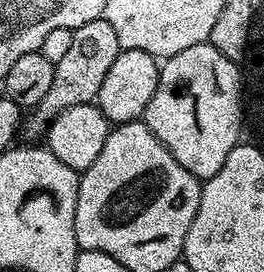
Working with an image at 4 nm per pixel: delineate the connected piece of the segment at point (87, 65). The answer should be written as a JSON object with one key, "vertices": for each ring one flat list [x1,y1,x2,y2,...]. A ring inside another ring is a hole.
{"vertices":[[105,17,92,20,74,31,72,48,68,48,68,53,54,64,54,75,52,76,52,88,44,95,44,100,33,107,34,114,25,119,25,133,30,133,31,139,38,140,45,135,46,129,50,127,57,114,72,108,76,104,91,104,97,99,100,92,100,84,104,84,104,76,108,68,112,68,112,63,116,61,119,52,116,32,112,29,112,24,106,22]]}

